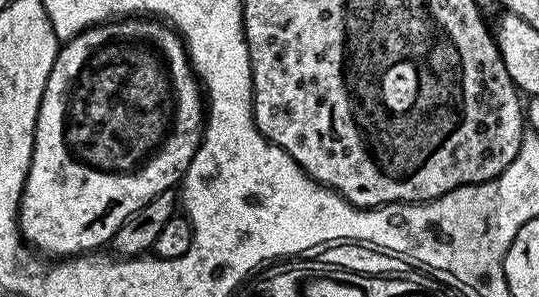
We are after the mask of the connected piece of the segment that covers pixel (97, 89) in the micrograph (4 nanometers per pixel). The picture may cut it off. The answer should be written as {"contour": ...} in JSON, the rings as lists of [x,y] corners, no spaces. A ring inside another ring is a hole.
{"contour":[[[124,17],[114,20],[110,23],[101,23],[98,27],[88,27],[86,31],[82,31],[80,35],[73,39],[66,40],[59,48],[59,55],[55,59],[53,69],[49,73],[49,81],[45,85],[45,93],[43,100],[39,106],[39,116],[37,117],[37,125],[35,126],[35,152],[31,158],[31,168],[27,174],[27,181],[23,186],[23,200],[20,203],[19,210],[19,229],[28,244],[32,248],[40,247],[43,251],[48,251],[49,254],[55,255],[51,257],[74,257],[84,253],[95,253],[100,249],[106,248],[110,244],[111,239],[117,233],[117,229],[121,229],[121,225],[125,225],[125,221],[129,221],[129,217],[133,217],[133,213],[137,213],[137,209],[141,209],[141,205],[149,205],[149,201],[153,201],[153,197],[157,197],[157,193],[165,193],[172,190],[187,174],[189,165],[193,161],[193,157],[199,148],[199,142],[203,140],[203,128],[205,126],[205,95],[201,90],[201,84],[192,68],[191,60],[187,58],[186,50],[171,51],[171,35],[173,31],[166,22],[160,21],[155,17]]]}

